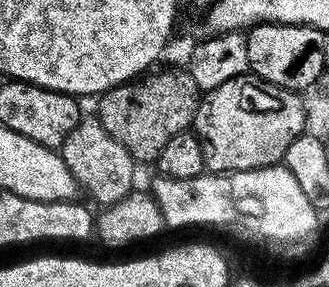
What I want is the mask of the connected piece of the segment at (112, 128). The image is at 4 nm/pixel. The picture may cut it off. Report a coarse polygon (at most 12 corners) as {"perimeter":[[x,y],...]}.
{"perimeter":[[187,68],[99,94],[94,116],[132,160],[155,163],[191,130],[202,92]]}

